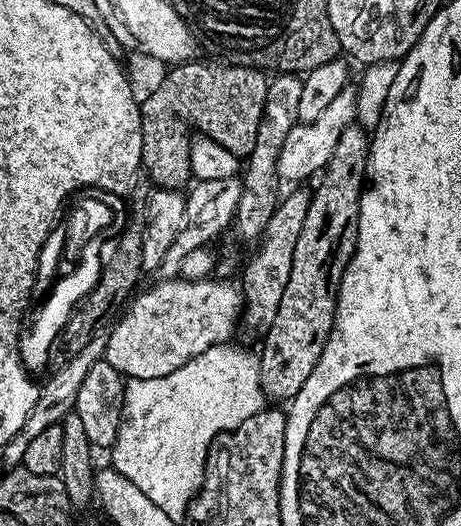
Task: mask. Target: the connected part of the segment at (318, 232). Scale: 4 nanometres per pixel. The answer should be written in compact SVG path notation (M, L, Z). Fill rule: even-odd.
M357 123L348 125L343 135L339 135L339 143L335 143L335 155L331 155L320 174L321 182L318 183L317 190L312 190L307 219L303 219L303 231L299 231L299 240L295 242L295 259L291 259L291 279L287 279L283 299L279 299L279 311L275 311L275 319L263 334L262 341L265 342L261 349L259 348L259 383L270 402L288 403L295 395L299 395L303 383L307 383L307 375L315 371L315 363L319 363L319 355L323 355L323 347L331 335L341 280L357 249L361 190L367 184L365 172L369 166L370 144L371 137L365 129Z

